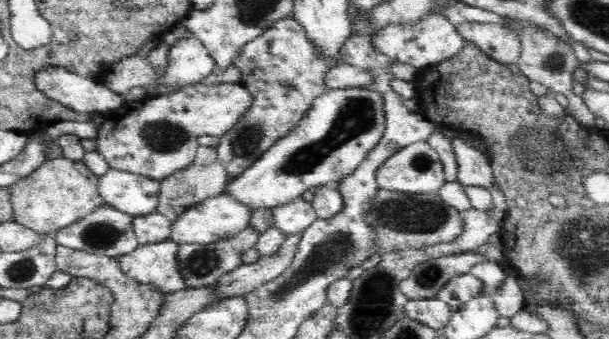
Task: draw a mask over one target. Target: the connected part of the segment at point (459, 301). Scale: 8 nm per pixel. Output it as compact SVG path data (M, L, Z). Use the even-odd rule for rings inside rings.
M468 272L467 275L451 279L450 283L447 283L435 297L447 303L455 313L460 311L467 301L471 301L473 297L479 297L483 291L483 281Z

